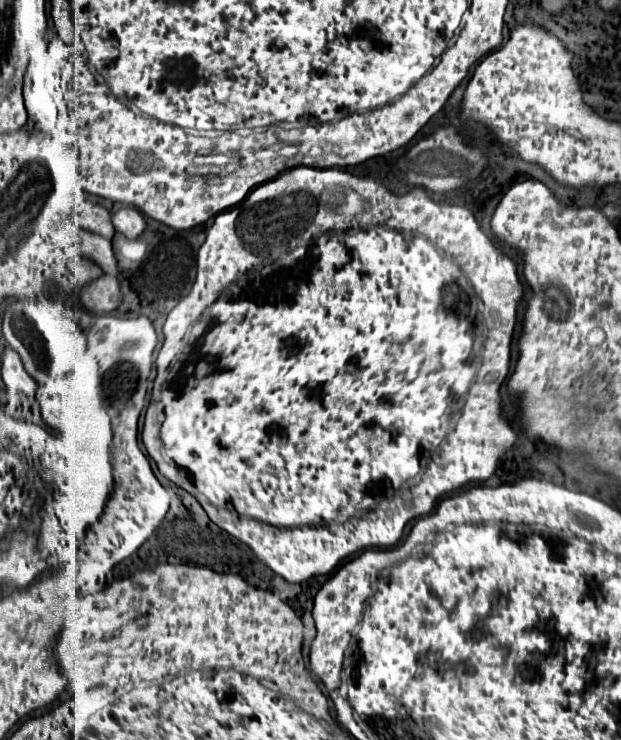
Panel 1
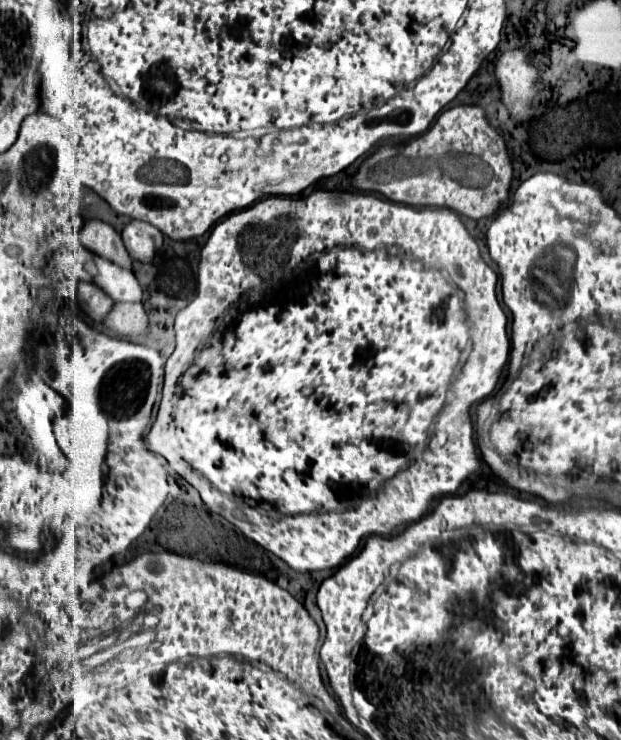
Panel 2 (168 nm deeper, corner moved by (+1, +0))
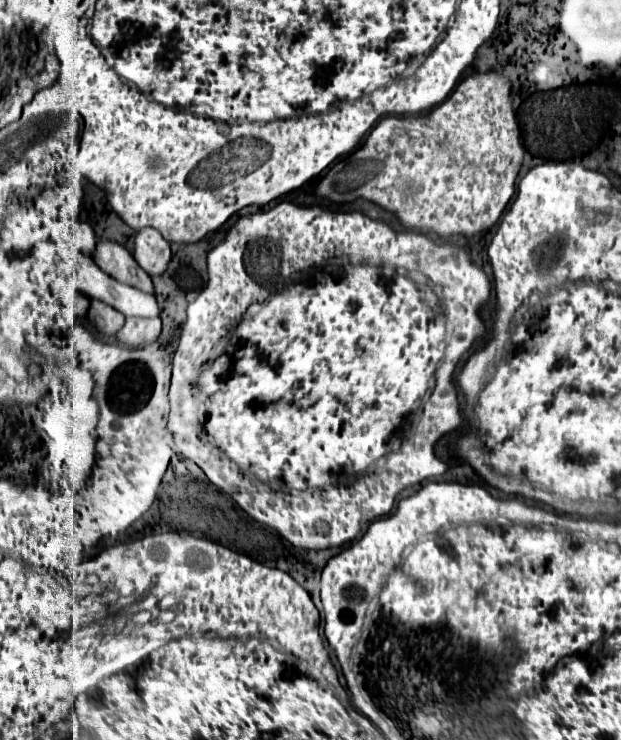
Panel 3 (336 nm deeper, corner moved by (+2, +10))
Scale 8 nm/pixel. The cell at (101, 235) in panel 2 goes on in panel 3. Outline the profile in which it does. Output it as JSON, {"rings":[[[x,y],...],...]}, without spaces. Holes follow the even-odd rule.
{"rings":[[[100,241],[96,245],[94,251],[94,261],[112,275],[112,279],[116,277],[122,283],[128,283],[130,287],[138,287],[150,295],[154,295],[154,283],[148,277],[148,273],[144,273],[144,269],[140,269],[140,265],[136,265],[134,257],[118,243],[112,241]]]}

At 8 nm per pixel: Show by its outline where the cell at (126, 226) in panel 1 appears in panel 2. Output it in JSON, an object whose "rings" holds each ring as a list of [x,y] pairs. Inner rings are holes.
{"rings":[[[131,219],[123,231],[121,231],[123,243],[129,251],[129,255],[133,259],[141,259],[141,261],[153,261],[155,251],[161,247],[163,243],[163,233],[153,227],[147,221],[139,221],[139,219]]]}

